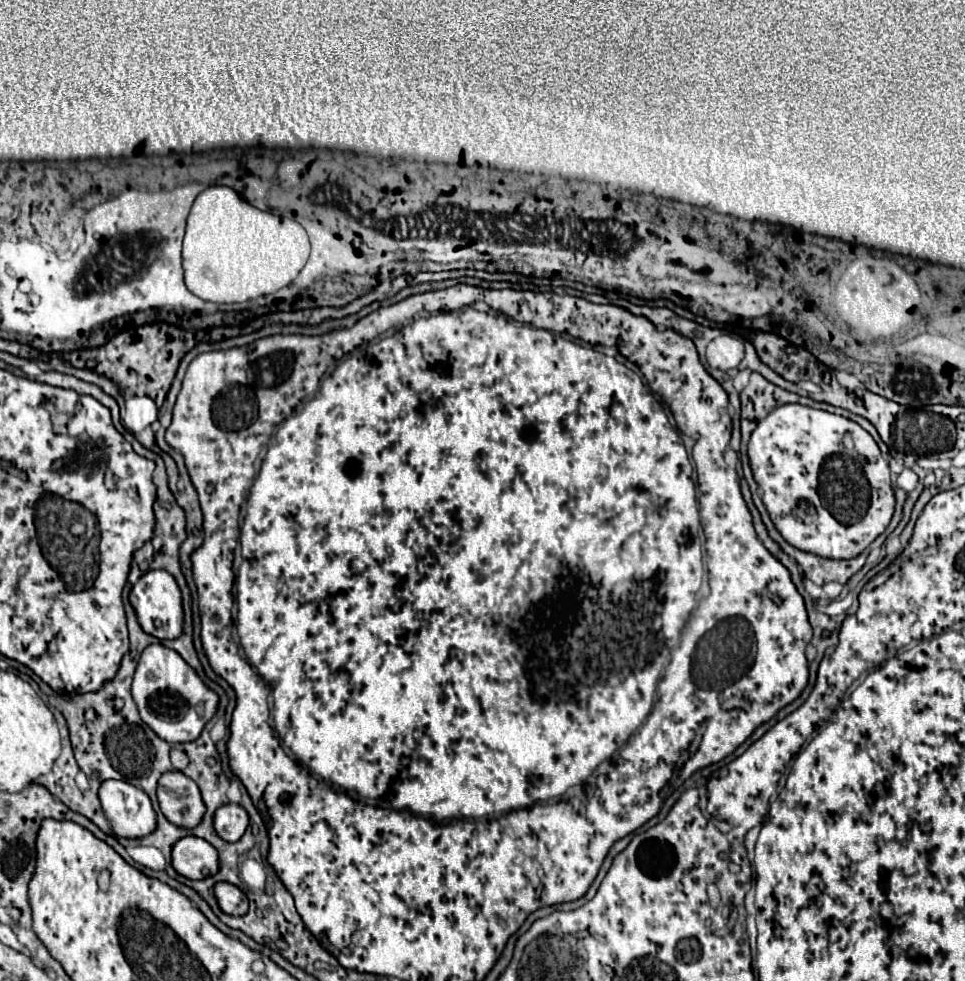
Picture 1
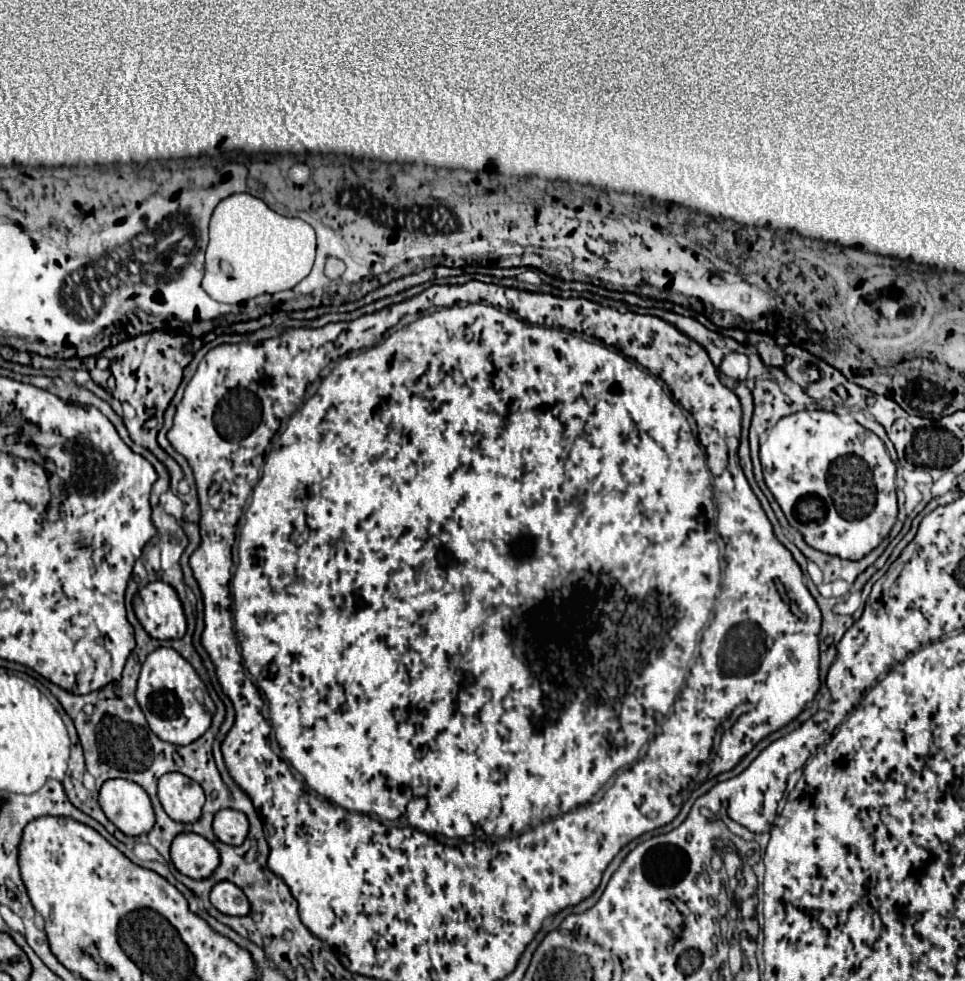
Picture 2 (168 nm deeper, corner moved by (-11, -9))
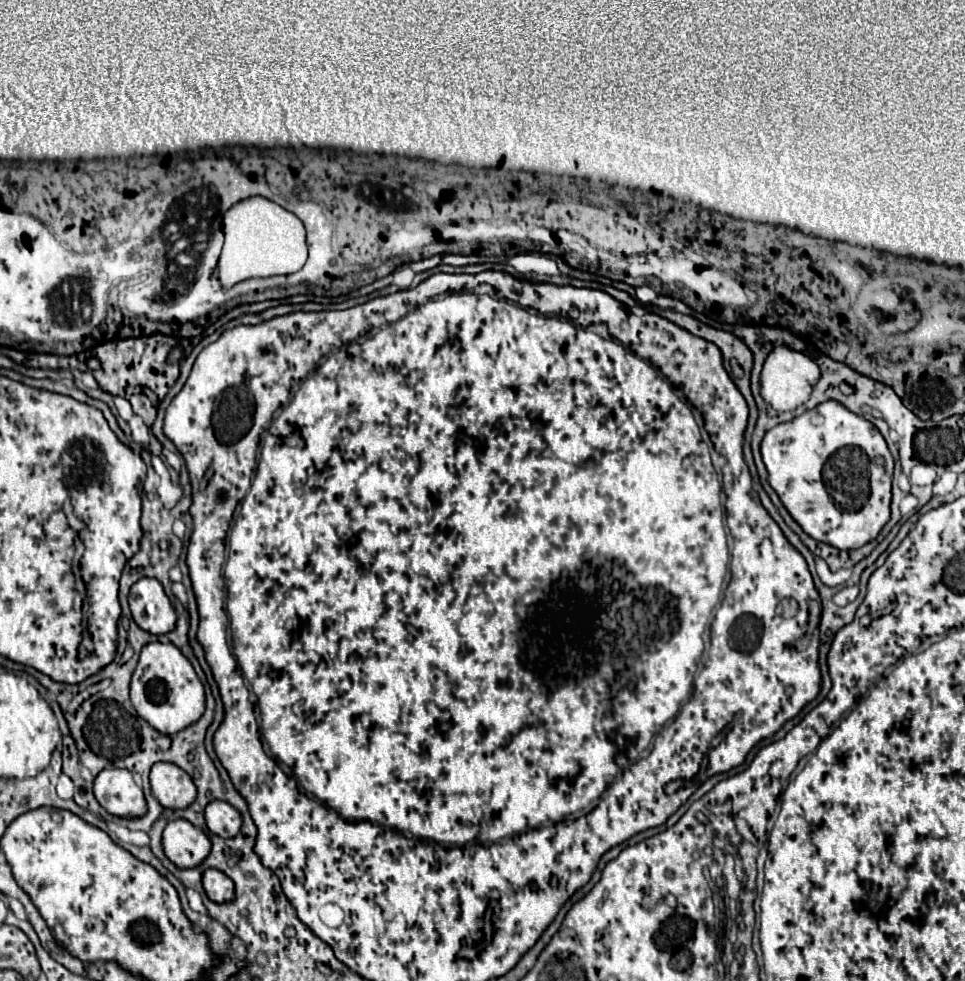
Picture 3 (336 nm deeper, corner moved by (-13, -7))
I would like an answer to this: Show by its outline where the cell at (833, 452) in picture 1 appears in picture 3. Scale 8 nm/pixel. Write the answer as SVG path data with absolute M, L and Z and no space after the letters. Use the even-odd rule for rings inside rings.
M834 400L822 402L794 420L776 424L770 432L766 432L762 440L762 460L768 470L768 482L780 496L790 516L818 542L830 544L838 550L854 550L876 540L884 524L890 520L894 458L888 444L872 422Z

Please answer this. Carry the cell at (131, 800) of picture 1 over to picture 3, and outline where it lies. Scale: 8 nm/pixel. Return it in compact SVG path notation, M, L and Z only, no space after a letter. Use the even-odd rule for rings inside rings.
M122 768L102 770L94 780L94 796L106 812L120 818L142 818L148 810L142 788Z

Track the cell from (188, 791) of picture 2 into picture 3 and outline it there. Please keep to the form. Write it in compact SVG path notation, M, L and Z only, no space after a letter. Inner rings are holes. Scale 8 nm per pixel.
M154 764L150 784L156 800L170 810L184 810L196 800L196 786L192 778L176 764Z

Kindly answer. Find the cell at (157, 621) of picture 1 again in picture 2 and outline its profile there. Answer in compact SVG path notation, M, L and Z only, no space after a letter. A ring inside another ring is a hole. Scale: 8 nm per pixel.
M150 582L138 590L134 596L134 612L152 638L178 640L186 632L182 604L166 582Z

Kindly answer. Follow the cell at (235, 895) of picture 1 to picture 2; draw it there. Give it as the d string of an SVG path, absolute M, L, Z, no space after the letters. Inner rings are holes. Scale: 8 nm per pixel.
M224 880L224 882L218 882L212 892L210 892L210 902L222 912L222 914L230 914L230 916L246 916L250 912L250 902L248 898L244 896L244 892Z

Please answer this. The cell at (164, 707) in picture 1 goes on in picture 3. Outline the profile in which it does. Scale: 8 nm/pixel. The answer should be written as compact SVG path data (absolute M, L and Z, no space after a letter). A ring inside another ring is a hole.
M152 642L142 648L130 684L130 700L138 716L144 718L160 734L176 734L188 728L190 724L198 722L206 710L204 686L188 658L172 642Z

